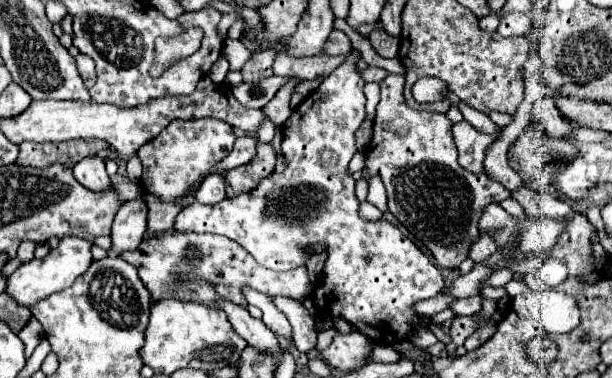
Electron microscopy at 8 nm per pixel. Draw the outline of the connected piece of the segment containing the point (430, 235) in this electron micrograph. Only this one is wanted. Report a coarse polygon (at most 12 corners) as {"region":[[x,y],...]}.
{"region":[[380,82],[363,177],[457,269],[511,193],[459,165],[451,121]]}

